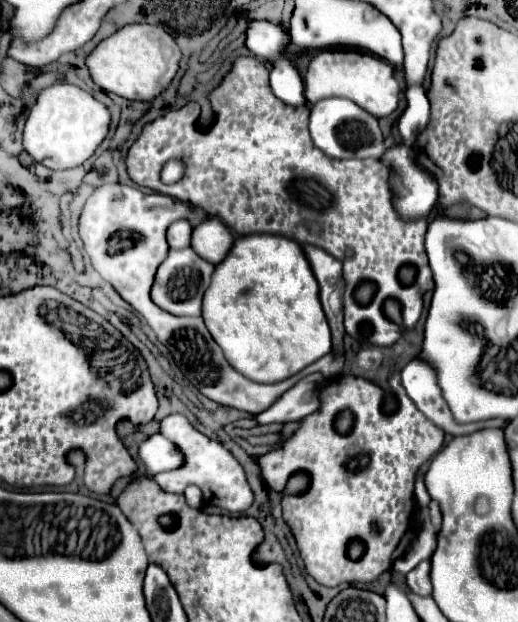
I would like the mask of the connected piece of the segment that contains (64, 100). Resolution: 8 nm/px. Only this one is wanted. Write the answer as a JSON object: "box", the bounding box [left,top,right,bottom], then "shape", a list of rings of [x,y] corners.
{"box":[23,82,111,170],"shape":[[[59,82],[39,92],[35,106],[29,112],[23,146],[43,166],[51,170],[69,170],[89,160],[97,146],[107,138],[111,114],[105,104],[95,100],[89,92],[79,86]]]}

